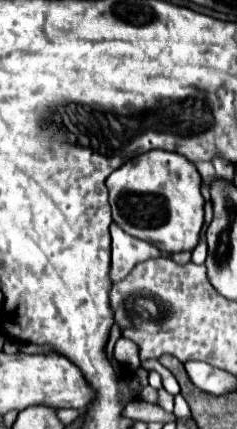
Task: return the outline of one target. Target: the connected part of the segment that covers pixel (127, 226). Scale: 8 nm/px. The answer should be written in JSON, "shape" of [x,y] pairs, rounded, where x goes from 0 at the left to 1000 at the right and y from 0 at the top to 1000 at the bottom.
{"shape":[[[629,350],[612,359],[544,368],[511,392],[494,392],[451,415],[451,438],[460,438],[460,476],[477,485],[477,517],[536,545],[620,559],[705,592],[814,583],[831,573],[840,541],[857,527],[857,457],[840,448],[848,410],[814,387],[814,378],[781,373],[781,364],[705,350]]]}

